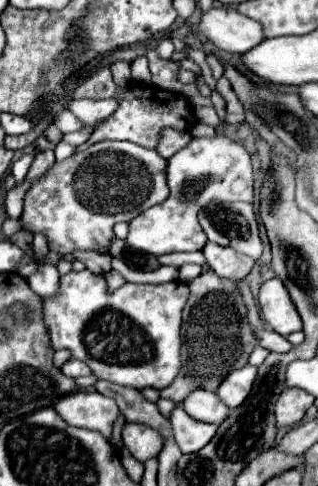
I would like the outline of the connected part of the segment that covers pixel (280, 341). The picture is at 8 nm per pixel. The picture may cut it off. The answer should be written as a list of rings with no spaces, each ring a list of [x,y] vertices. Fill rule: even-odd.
[[[264,329],[264,331],[254,331],[258,343],[268,349],[268,351],[276,351],[276,353],[288,353],[292,349],[292,345],[288,343],[286,337],[274,333],[272,329]]]

